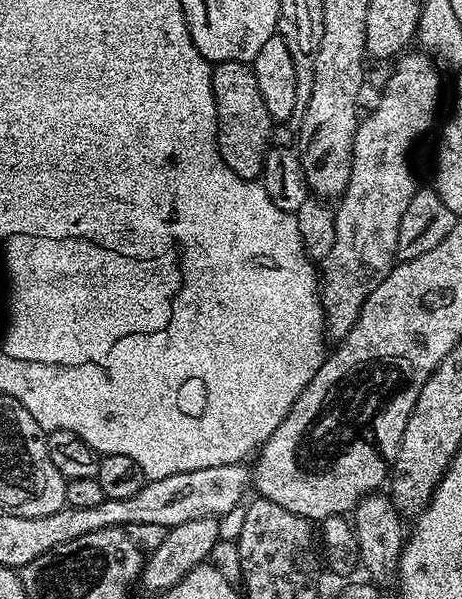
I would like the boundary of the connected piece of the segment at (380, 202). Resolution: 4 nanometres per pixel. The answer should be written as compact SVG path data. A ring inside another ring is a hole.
M424 51L417 52L405 52L395 62L396 70L389 75L388 86L385 87L376 110L356 126L356 134L352 140L350 183L334 209L336 215L334 247L330 247L330 255L326 255L322 263L322 272L318 277L320 306L324 309L324 327L329 338L343 339L356 326L356 320L366 299L370 299L374 287L378 287L378 283L382 283L382 279L390 275L393 265L398 261L396 255L398 223L402 223L406 206L410 204L410 199L418 188L418 182L412 178L412 169L408 166L408 152L412 149L412 140L423 131L424 125L431 123L436 100L440 97L439 87L432 85L432 67L434 68L432 57Z

